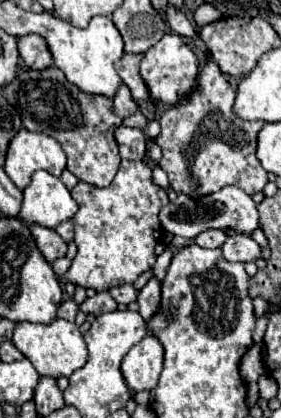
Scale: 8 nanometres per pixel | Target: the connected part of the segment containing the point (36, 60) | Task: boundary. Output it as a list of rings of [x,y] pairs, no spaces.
[[[24,35],[18,39],[20,57],[30,69],[46,69],[52,65],[52,53],[40,35]]]

